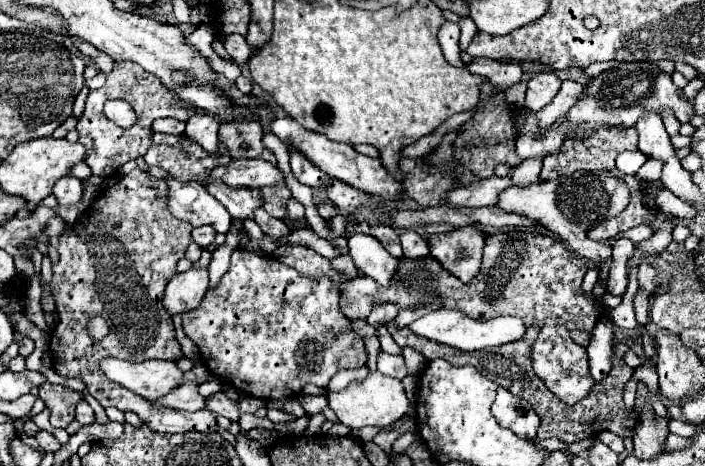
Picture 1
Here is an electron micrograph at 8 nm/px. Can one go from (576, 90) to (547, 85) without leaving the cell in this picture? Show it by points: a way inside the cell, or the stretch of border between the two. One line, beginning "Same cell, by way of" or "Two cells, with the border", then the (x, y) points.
Two cells, with the border (535, 112), (540, 112), (554, 99), (561, 91), (563, 80)

